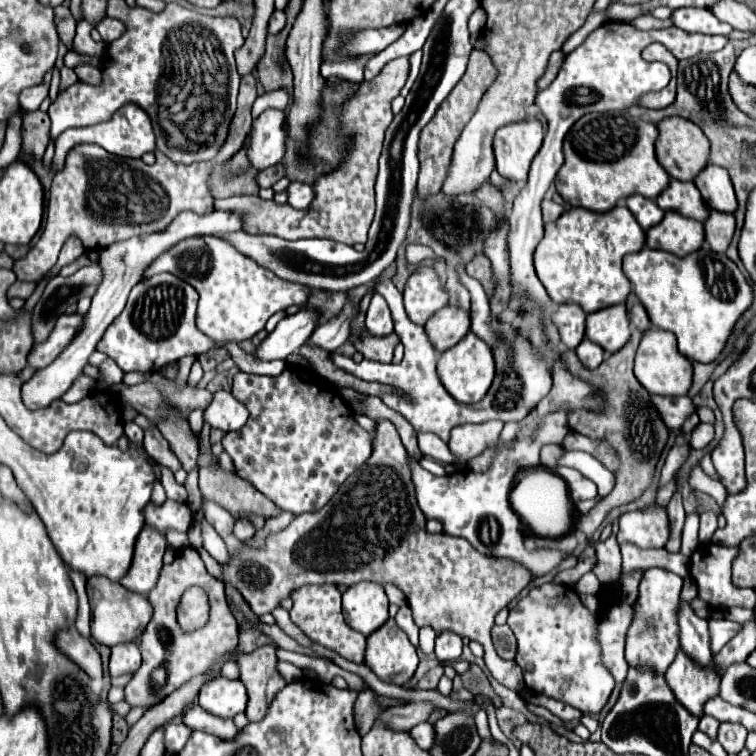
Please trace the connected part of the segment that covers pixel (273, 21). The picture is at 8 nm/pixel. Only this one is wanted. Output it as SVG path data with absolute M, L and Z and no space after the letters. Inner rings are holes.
M275 10L272 18L270 18L270 22L268 22L268 32L270 32L270 34L278 34L278 32L284 28L284 24L286 24L285 12Z

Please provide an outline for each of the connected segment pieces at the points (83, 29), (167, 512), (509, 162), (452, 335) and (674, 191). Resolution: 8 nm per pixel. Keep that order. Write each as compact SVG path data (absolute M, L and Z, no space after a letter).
M78 22L78 34L74 38L74 52L80 52L80 54L88 54L88 56L100 56L103 55L108 44L106 42L96 42L92 40L90 36L90 30L92 30L92 24L90 22Z
M166 500L162 506L156 506L150 502L144 510L144 516L146 516L146 524L158 528L162 534L166 532L166 528L186 532L194 520L186 504L178 504L172 500Z
M520 120L502 126L494 134L494 160L500 176L526 182L532 158L542 146L544 128L540 120Z
M448 304L424 324L424 330L430 338L430 344L438 352L444 352L452 348L456 342L460 342L470 330L470 312Z
M670 180L668 188L662 190L662 194L656 198L656 204L662 210L674 210L680 212L686 218L694 218L698 222L706 220L708 208L694 186L694 182L680 182L680 180Z

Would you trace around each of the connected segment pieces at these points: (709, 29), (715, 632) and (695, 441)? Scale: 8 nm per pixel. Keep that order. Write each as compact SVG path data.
M678 8L672 12L672 18L674 24L686 32L728 36L734 30L730 24L720 22L708 8Z
M710 620L710 636L712 636L712 650L718 654L718 650L734 638L742 630L742 624L730 622L730 620Z
M698 424L690 434L690 446L692 448L706 448L712 438L714 438L714 426L712 424Z

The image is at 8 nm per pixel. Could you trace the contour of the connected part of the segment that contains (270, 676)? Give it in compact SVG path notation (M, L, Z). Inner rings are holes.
M264 644L252 654L238 656L236 664L240 666L240 680L248 690L246 718L250 722L260 722L274 696L286 686L284 678L276 670L276 646Z

